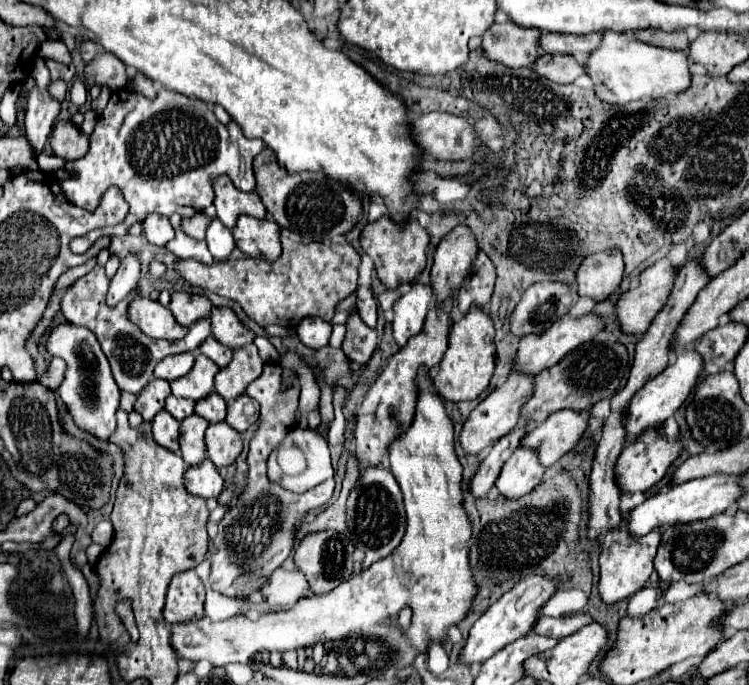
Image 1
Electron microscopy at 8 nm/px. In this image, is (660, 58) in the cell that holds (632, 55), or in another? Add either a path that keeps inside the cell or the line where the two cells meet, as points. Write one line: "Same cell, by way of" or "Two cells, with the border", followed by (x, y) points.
Same cell, by way of (646, 56)

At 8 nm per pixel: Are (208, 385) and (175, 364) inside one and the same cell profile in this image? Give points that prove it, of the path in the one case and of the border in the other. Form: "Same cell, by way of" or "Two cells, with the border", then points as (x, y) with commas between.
Two cells, with the border (170, 382), (175, 381), (176, 379), (179, 379), (179, 377), (183, 377), (186, 373), (190, 372), (190, 369), (192, 369), (195, 363), (195, 354)

